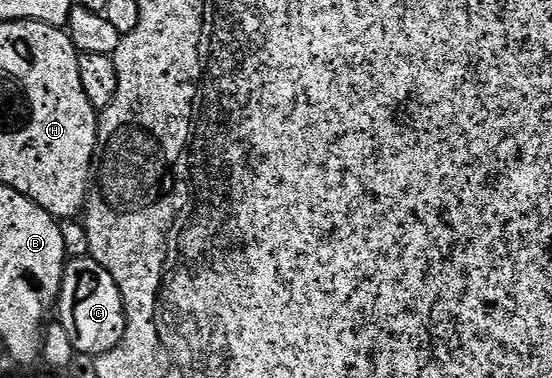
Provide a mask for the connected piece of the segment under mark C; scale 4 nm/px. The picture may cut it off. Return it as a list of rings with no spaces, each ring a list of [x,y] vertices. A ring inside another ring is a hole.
[[[90,257],[71,259],[63,276],[63,285],[66,294],[71,294],[69,328],[76,352],[80,356],[98,357],[121,347],[127,336],[127,307],[111,274]]]

